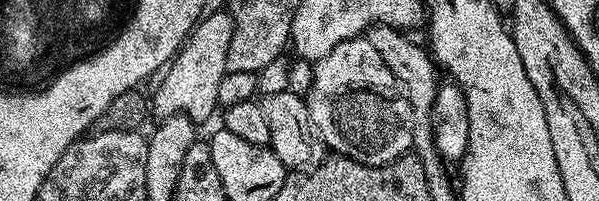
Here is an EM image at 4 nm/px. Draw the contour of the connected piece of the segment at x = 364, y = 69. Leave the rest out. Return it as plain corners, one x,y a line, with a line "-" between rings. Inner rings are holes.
361,35
338,43
338,47
334,47
334,51
330,51
330,55
326,55
321,61
313,64
312,70
314,71
314,79
312,80
312,89
306,94
308,103
308,110
310,111
310,119
312,120
313,130
318,134
321,142
333,154
341,157
349,157
363,165
385,165
394,159
401,157
403,153
409,152
414,145
414,114
412,111
412,104
408,98
407,93
400,88
400,81
392,74
390,67
386,67
386,63
382,63
382,55
378,55
378,51
374,51
374,47
370,47
367,36

